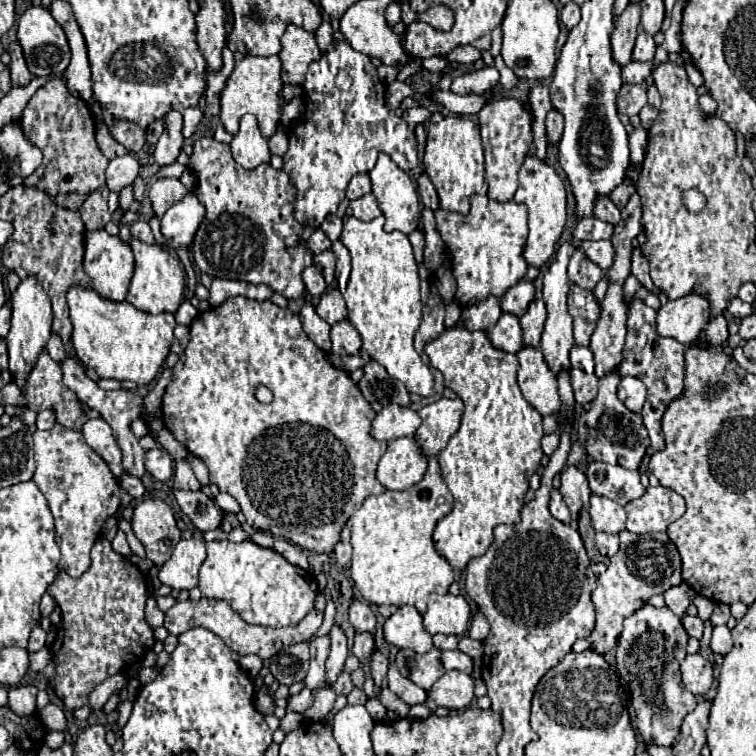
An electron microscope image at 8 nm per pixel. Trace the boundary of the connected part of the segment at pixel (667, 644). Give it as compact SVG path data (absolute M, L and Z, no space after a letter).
M644 605L624 621L624 631L616 649L616 669L628 685L634 721L646 745L672 747L680 737L684 717L692 713L698 703L696 695L686 691L680 679L680 663L686 657L686 641L688 635L680 617L676 617L668 607L656 609L652 605Z

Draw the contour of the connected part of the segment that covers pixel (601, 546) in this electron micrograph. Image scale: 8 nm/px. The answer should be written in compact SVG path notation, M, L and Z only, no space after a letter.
M596 533L596 547L602 555L612 557L618 553L618 535L608 535L608 533Z

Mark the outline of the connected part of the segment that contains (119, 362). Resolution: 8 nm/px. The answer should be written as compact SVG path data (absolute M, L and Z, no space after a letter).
M72 287L66 299L74 325L72 343L78 359L86 367L92 367L98 377L118 381L128 379L136 385L148 385L156 377L158 369L170 353L170 345L174 339L172 331L176 327L176 321L172 313L150 315L132 307L128 301L108 301L102 299L94 289L82 287Z

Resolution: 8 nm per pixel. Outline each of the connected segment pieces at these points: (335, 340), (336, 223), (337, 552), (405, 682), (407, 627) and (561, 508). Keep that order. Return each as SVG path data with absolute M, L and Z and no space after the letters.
M346 319L332 325L330 339L332 339L332 353L336 355L356 355L362 347L360 333Z
M328 215L324 219L324 223L320 225L320 229L330 237L330 241L336 241L340 237L340 233L342 233L342 219L336 217L336 215Z
M338 543L334 549L334 557L342 567L350 567L350 557L352 557L352 547L350 543Z
M392 663L390 669L388 669L388 687L390 687L404 703L408 703L408 705L424 703L426 697L428 697L428 693L426 693L422 687L418 687L418 685L412 683L410 679L402 677L394 663Z
M412 605L398 607L384 623L384 637L398 649L414 649L416 653L428 653L432 645L432 635L422 627L422 615Z
M552 489L552 495L550 495L550 511L552 511L552 515L554 515L558 521L562 521L562 523L566 523L566 525L572 523L570 511L568 511L568 507L566 507L566 503L564 503L564 499L562 499L562 495L560 495L558 489Z

